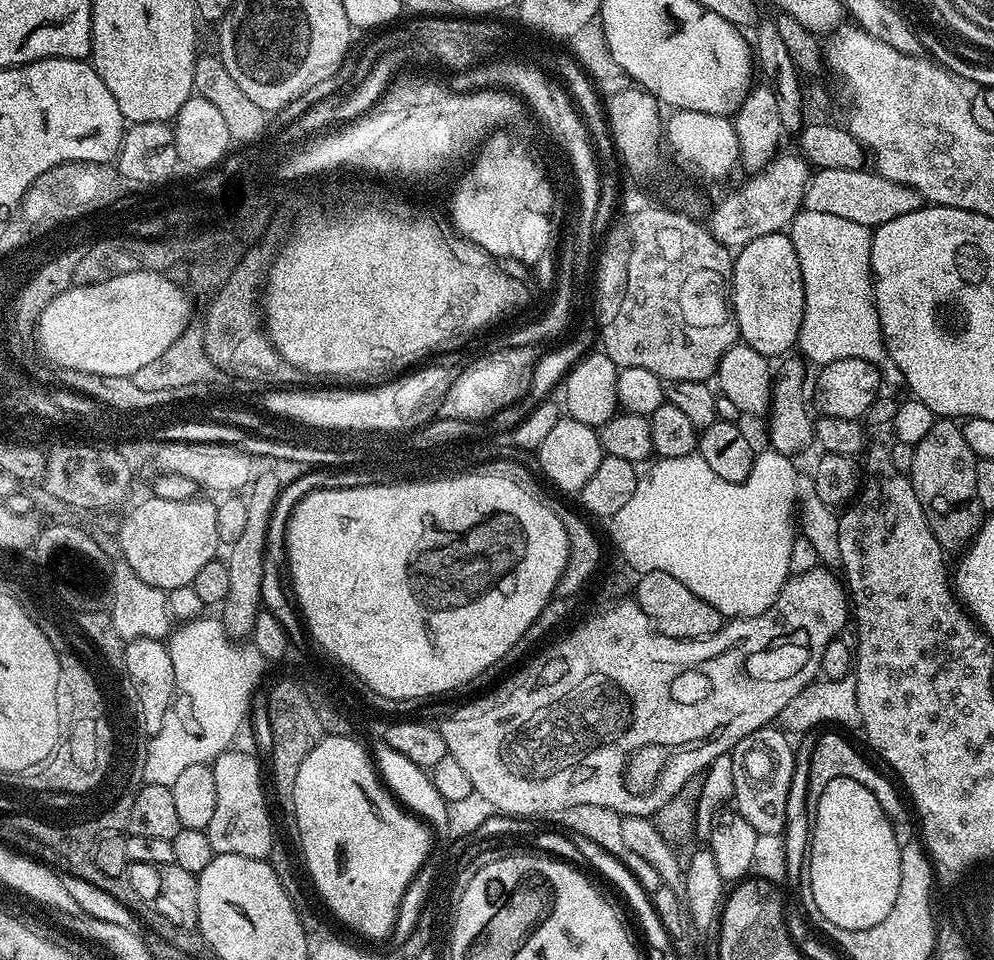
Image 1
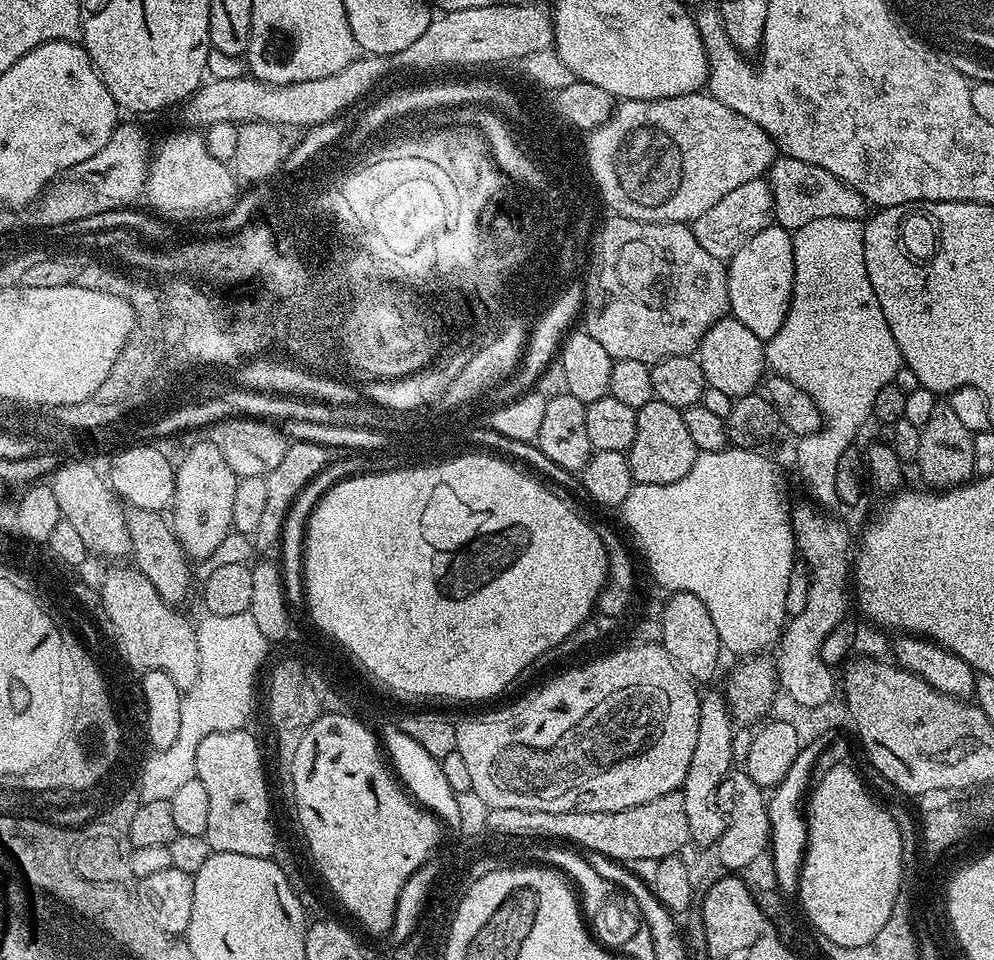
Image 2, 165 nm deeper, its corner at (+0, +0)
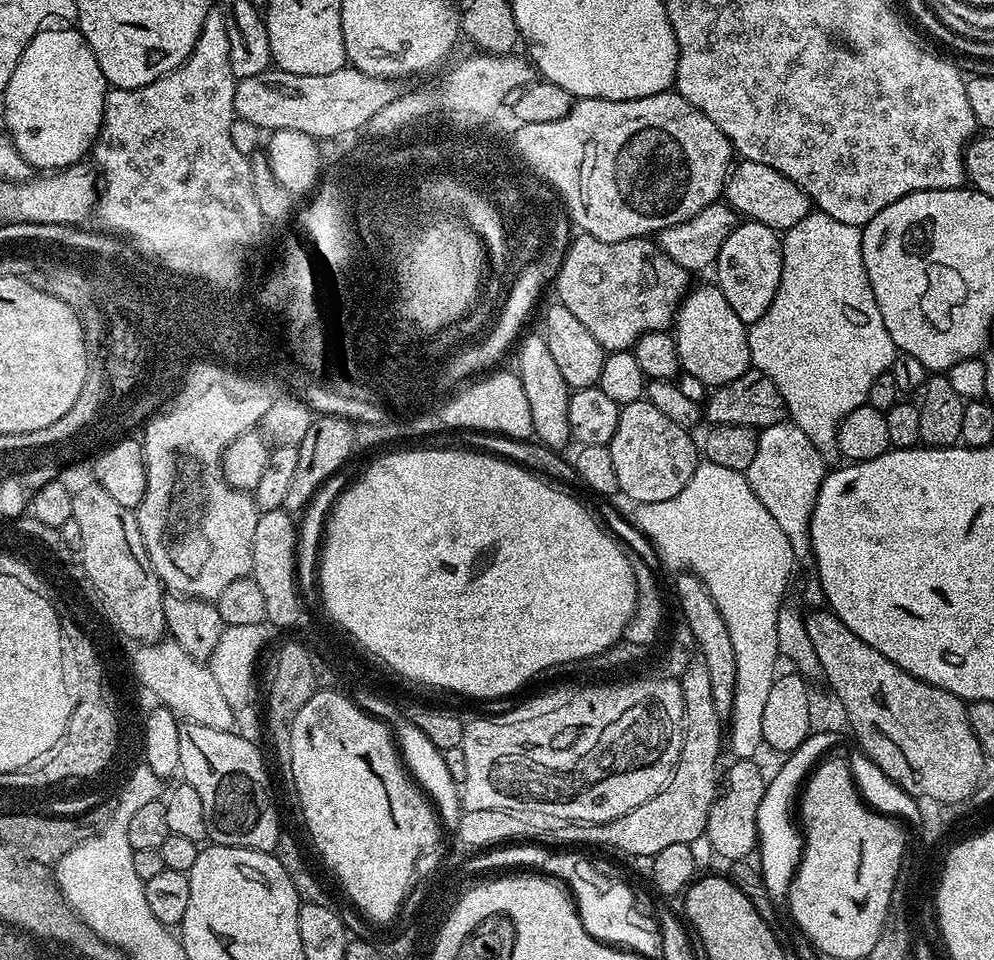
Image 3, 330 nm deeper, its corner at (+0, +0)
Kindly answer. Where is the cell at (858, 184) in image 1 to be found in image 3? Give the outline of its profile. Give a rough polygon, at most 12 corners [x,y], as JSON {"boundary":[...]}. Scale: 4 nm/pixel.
{"boundary":[[741,159],[722,196],[781,234],[814,208],[774,166]]}

